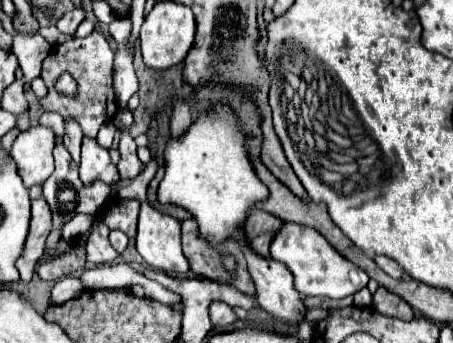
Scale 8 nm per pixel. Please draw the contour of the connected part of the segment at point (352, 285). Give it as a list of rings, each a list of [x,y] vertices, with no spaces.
[[[285,223],[273,239],[271,257],[277,261],[283,261],[291,269],[291,273],[295,277],[295,289],[309,297],[343,299],[347,295],[355,295],[359,289],[363,289],[369,283],[369,275],[361,267],[357,267],[351,261],[347,261],[345,257],[341,257],[329,245],[329,241],[311,227]]]

